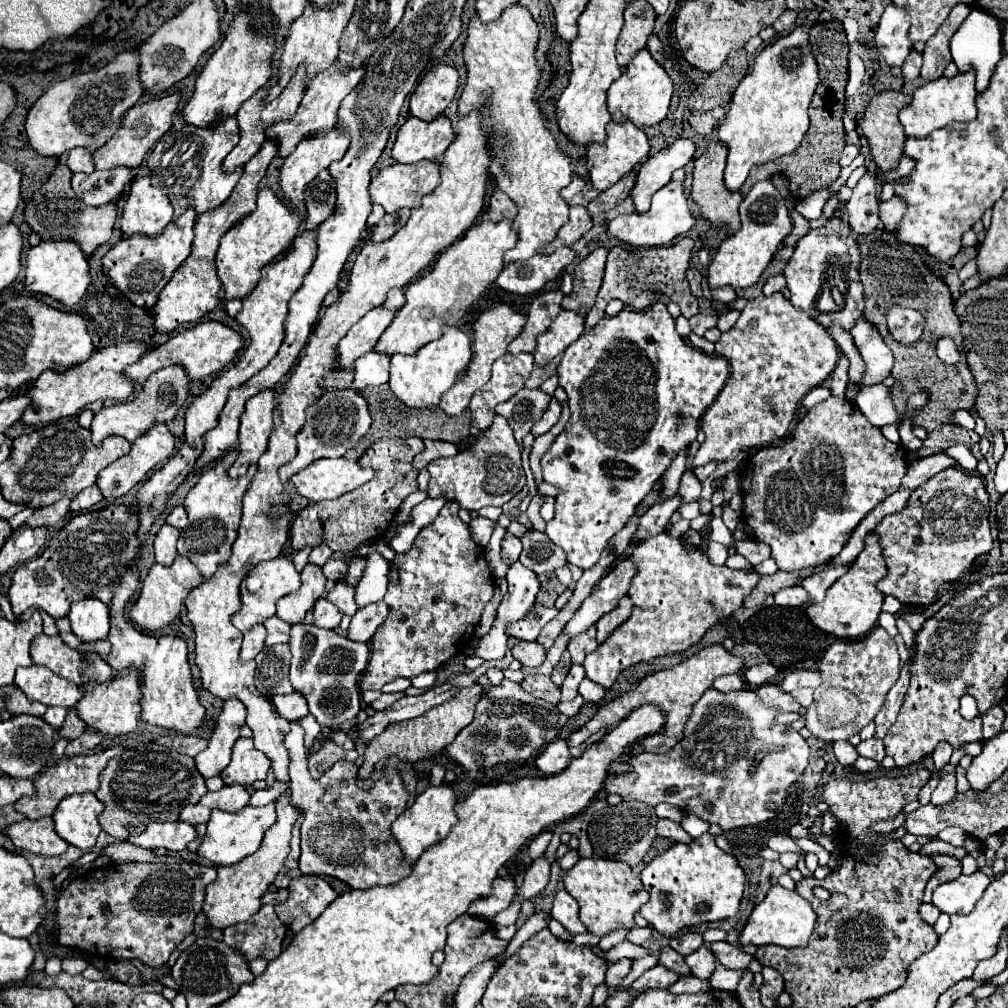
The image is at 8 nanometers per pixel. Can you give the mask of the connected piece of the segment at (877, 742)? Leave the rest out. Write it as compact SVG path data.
M871 737L867 741L861 741L857 745L857 751L859 751L859 755L875 759L875 761L881 761L885 757L885 745L883 745L883 739L879 739L879 737Z

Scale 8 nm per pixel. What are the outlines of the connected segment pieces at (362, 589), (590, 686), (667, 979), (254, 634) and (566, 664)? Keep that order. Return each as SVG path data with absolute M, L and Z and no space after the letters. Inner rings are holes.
M369 555L367 559L369 559L367 569L359 581L359 587L355 589L355 603L359 609L369 603L381 601L389 583L387 579L389 563L381 555Z
M585 679L581 685L579 685L579 693L585 697L585 701L601 701L603 695L605 695L605 689L601 685L595 685L591 679Z
M655 965L653 969L645 971L639 979L631 985L631 989L669 989L669 985L673 985L677 981L677 975L669 969L665 969L663 965Z
M259 625L257 629L251 629L249 633L245 633L243 635L243 647L241 647L239 659L241 661L255 659L255 655L265 647L265 637L267 637L267 631L265 631L263 625Z
M565 651L565 653L561 655L561 661L555 665L555 669L553 669L553 673L551 673L551 679L553 679L553 683L555 683L557 687L563 683L563 679L565 679L567 673L569 673L569 669L571 669L571 659L569 659L569 651Z

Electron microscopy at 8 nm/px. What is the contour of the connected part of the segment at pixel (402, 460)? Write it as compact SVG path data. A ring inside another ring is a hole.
M417 437L409 439L379 439L373 443L367 453L359 459L361 467L373 467L375 477L353 489L351 493L345 493L333 501L319 501L319 503L309 503L303 511L297 513L293 525L291 525L291 545L295 551L303 549L305 545L315 547L315 545L329 545L333 551L353 551L359 543L371 541L371 539L381 539L399 505L409 497L413 491L417 491L417 471L411 467L411 461L417 453L423 451L423 441Z

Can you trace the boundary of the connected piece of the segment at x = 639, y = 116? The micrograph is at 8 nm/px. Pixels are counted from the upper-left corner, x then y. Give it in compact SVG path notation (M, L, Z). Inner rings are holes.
M643 49L625 67L621 77L617 81L613 81L613 85L609 87L607 107L609 107L611 119L615 123L631 121L633 125L649 127L649 125L657 125L665 119L671 95L673 95L673 81L669 79L667 71L653 59L653 55L647 49Z

